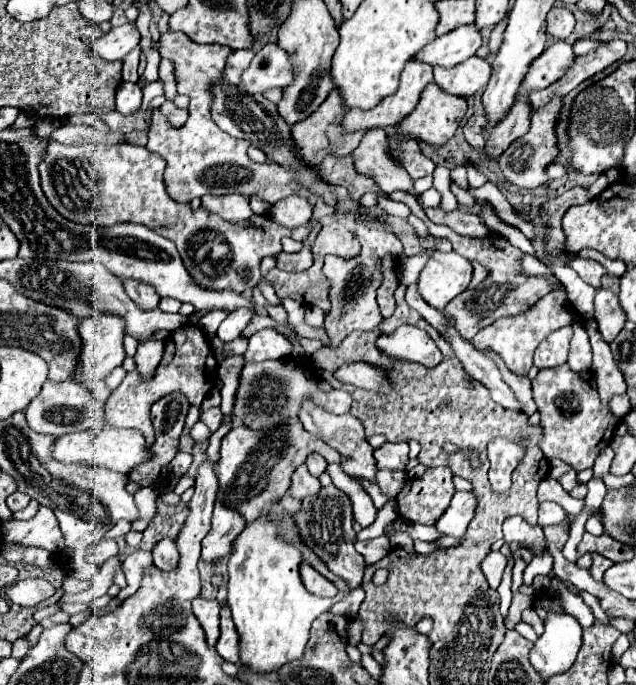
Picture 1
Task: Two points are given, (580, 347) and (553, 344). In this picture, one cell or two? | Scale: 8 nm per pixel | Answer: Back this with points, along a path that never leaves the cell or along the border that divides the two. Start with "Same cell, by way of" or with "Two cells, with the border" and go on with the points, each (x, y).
Two cells, with the border (567, 363), (569, 344), (573, 337), (572, 326)

